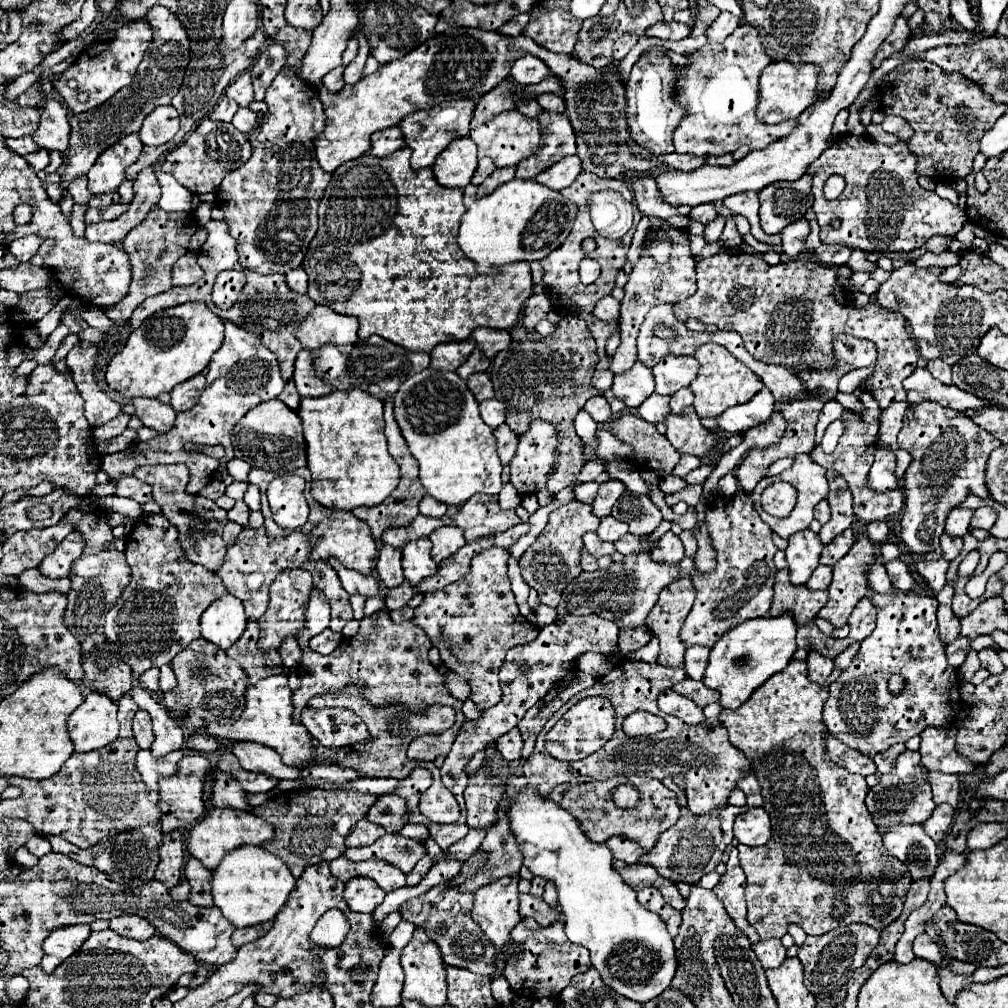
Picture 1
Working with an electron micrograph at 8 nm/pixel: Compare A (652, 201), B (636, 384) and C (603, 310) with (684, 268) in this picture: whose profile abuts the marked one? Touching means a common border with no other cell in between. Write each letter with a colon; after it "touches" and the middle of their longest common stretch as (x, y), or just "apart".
A: touches (668, 222)
B: touches (625, 371)
C: touches (619, 311)

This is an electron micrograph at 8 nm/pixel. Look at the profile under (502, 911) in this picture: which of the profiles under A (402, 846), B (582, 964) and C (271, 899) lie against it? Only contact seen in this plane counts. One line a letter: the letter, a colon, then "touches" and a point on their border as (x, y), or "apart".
A: apart
B: touches (508, 943)
C: apart

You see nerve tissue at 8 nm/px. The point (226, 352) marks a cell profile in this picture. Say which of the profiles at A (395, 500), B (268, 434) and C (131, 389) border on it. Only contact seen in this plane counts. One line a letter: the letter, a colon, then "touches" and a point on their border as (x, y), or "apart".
A: apart
B: touches (241, 418)
C: touches (218, 347)

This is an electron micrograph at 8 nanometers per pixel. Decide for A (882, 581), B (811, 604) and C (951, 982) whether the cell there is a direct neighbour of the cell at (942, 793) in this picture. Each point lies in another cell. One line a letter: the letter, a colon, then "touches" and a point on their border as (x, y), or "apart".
A: apart
B: apart
C: apart

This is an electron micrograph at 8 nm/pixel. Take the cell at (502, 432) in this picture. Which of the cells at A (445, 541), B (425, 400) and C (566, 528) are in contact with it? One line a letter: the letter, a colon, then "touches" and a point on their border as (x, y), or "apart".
A: apart
B: touches (496, 447)
C: apart

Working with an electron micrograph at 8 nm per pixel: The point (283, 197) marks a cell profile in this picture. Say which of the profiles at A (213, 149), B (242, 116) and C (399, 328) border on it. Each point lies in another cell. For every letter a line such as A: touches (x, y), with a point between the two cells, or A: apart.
A: touches (240, 165)
B: touches (254, 125)
C: touches (317, 219)

